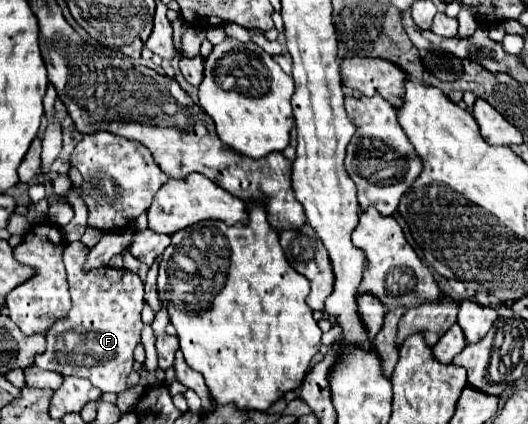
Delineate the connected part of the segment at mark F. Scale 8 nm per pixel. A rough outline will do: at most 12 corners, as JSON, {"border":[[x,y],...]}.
{"border":[[64,248],[72,310],[36,366],[120,394],[144,328],[136,272],[84,272]]}

